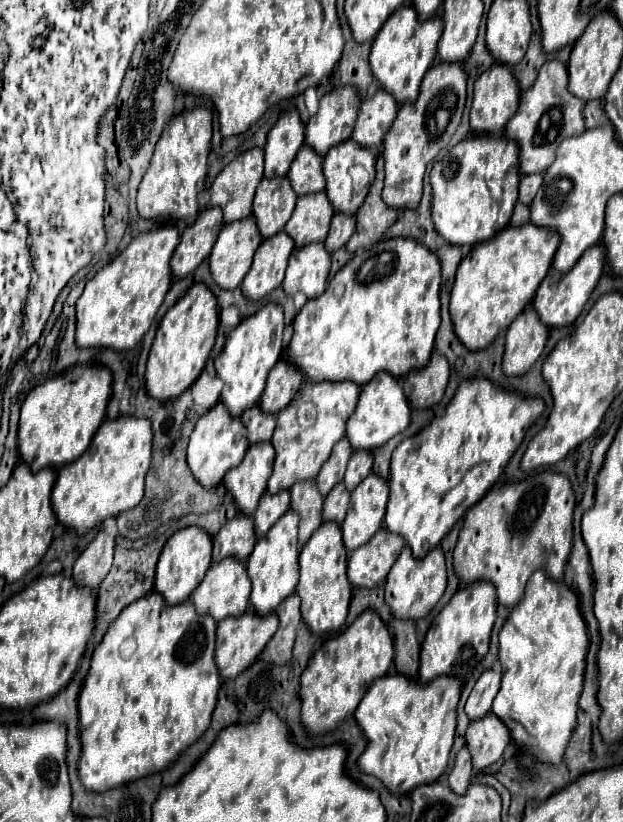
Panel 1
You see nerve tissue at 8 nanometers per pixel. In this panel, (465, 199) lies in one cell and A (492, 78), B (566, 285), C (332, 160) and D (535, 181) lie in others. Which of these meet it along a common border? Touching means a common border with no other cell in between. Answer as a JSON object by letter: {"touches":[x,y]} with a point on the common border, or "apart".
{"A":{"touches":[488,133]},"B":"apart","C":"apart","D":{"touches":[517,187]}}

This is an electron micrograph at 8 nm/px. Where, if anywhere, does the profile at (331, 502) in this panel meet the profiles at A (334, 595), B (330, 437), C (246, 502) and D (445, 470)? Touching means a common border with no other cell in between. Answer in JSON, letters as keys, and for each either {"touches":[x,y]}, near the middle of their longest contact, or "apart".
{"A":{"touches":[332,521]},"B":"apart","C":"apart","D":"apart"}

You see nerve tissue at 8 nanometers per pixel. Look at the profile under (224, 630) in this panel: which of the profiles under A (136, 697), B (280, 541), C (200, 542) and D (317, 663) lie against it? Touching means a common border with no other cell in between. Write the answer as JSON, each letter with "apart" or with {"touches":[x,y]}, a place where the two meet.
{"A":{"touches":[213,654]},"B":{"touches":[260,614]},"C":"apart","D":"apart"}

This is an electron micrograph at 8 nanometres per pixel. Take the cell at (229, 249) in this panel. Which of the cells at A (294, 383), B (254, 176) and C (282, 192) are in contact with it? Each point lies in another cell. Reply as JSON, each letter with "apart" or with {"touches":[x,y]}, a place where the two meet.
{"A":"apart","B":{"touches":[237,219]},"C":{"touches":[257,227]}}

